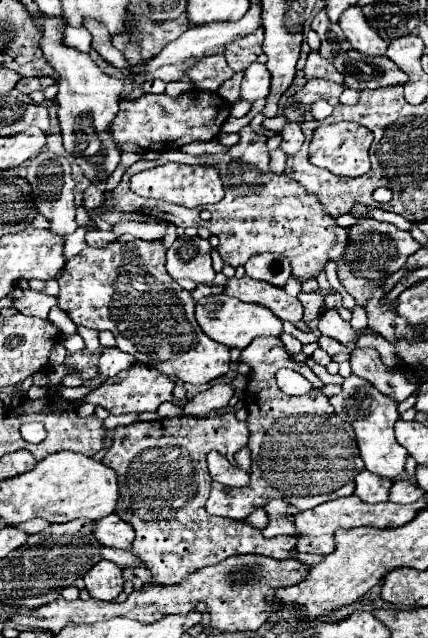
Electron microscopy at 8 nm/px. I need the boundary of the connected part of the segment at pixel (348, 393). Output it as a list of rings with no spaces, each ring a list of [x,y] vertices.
[[[358,376],[344,378],[340,388],[342,390],[338,394],[330,396],[330,404],[334,406],[334,410],[338,412],[338,416],[342,420],[352,420],[358,450],[366,464],[366,470],[370,470],[378,476],[396,480],[404,472],[404,462],[408,458],[406,448],[402,448],[394,438],[394,422],[392,420],[400,418],[398,402],[390,400],[388,396],[378,392],[368,380],[362,380]]]

